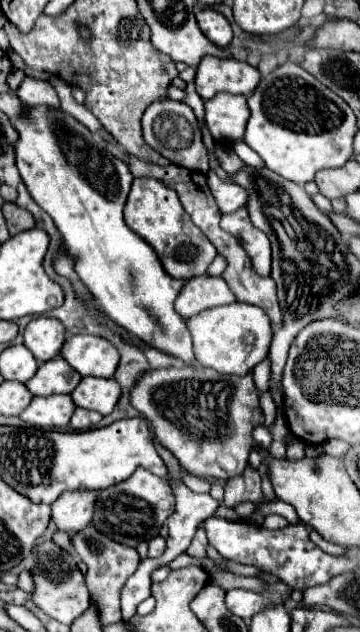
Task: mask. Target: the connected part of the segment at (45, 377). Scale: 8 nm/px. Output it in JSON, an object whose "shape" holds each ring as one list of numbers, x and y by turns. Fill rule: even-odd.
{"shape":[[61,356,51,362,43,362,35,376,25,384,35,396,71,394,81,382,81,374,75,372]]}

